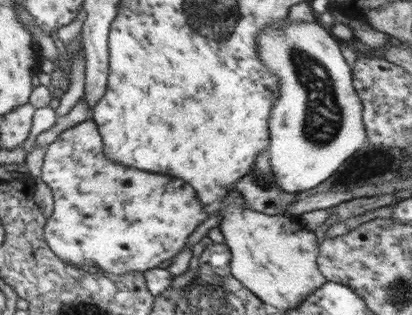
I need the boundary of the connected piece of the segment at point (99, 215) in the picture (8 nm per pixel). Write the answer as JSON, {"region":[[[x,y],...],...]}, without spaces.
{"region":[[[92,118],[76,124],[73,128],[64,130],[58,138],[51,144],[45,147],[45,155],[43,160],[43,169],[41,172],[42,182],[45,182],[52,190],[54,199],[54,210],[52,215],[47,218],[44,225],[43,235],[52,249],[52,252],[63,260],[66,264],[74,264],[80,268],[92,269],[93,264],[105,270],[110,274],[128,274],[136,271],[144,273],[147,270],[158,268],[164,260],[172,259],[184,246],[187,244],[188,236],[208,218],[209,210],[205,208],[202,201],[197,197],[197,192],[193,186],[188,186],[186,182],[180,182],[180,178],[168,178],[164,174],[149,173],[135,168],[121,166],[120,163],[110,160],[103,151],[103,140],[99,134],[97,125]]]}

